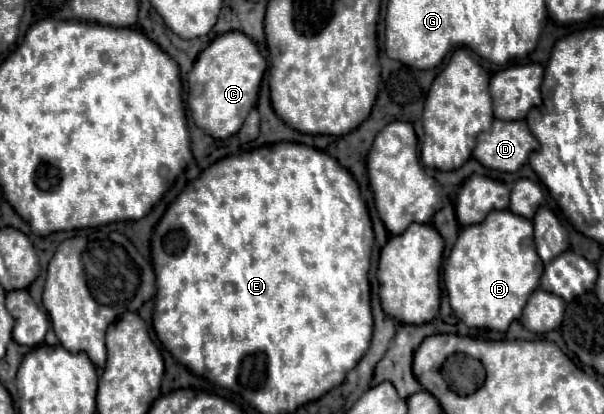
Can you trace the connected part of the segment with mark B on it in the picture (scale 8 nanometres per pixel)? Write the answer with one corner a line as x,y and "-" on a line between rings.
493,210
481,224
463,228
451,250
451,256
443,264
443,280
455,316
471,328
487,328
499,332
507,332
509,324
521,318
527,298
539,288
541,274
543,262
535,250
533,222
527,218
519,218
509,210

